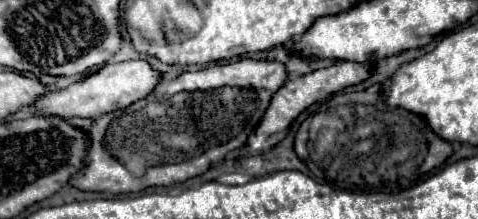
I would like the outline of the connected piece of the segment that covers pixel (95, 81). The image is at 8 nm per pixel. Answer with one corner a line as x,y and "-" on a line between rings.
127,60
119,64
105,64
99,72
89,74
81,82
75,82
63,90
51,90
41,100
37,100
35,108
41,114
55,114
61,118
81,116
81,118
99,118
113,110
123,110
135,100
149,96
159,84
161,72
155,70
147,60

